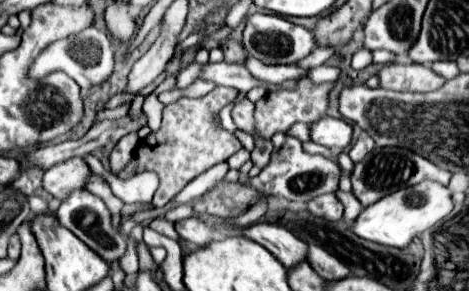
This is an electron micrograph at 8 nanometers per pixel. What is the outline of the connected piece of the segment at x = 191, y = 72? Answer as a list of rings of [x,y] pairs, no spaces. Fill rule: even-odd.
[[[193,62],[191,66],[187,66],[187,68],[177,76],[175,88],[187,88],[189,84],[193,84],[193,80],[197,80],[197,76],[199,76],[199,70],[201,70],[201,66],[199,66],[197,62]]]

